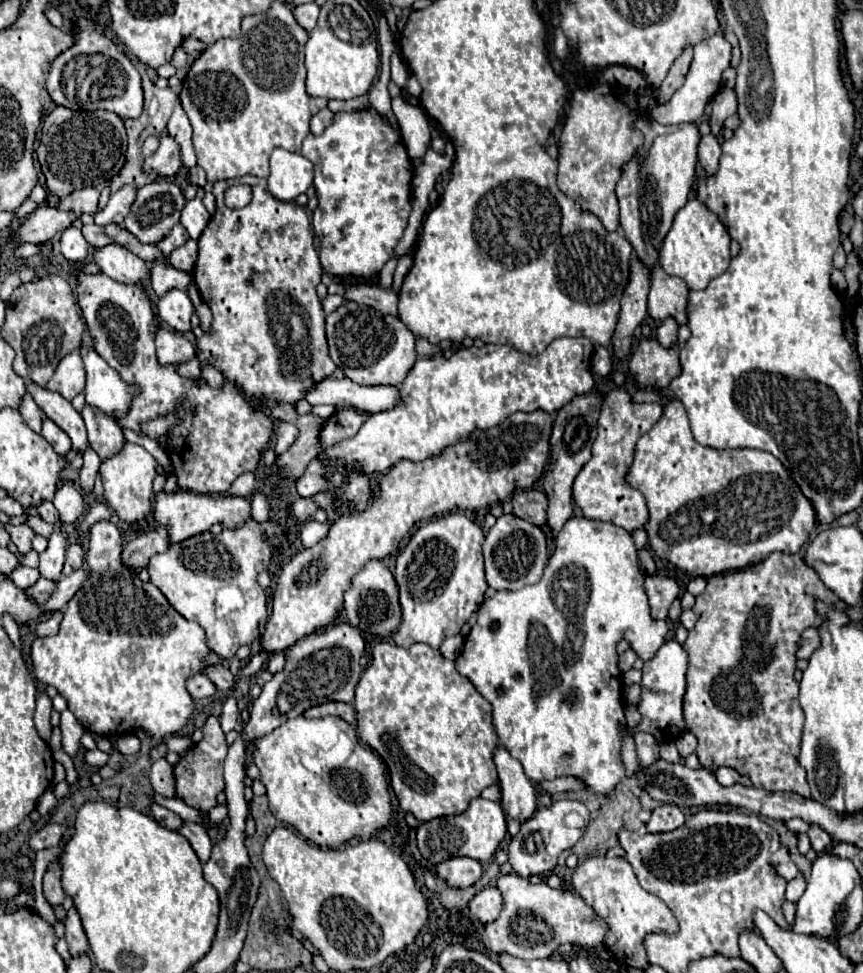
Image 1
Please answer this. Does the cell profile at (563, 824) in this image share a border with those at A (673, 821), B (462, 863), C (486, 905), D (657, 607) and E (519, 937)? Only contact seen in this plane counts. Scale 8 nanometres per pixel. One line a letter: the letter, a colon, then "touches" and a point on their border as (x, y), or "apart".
A: apart
B: apart
C: apart
D: apart
E: touches (519, 875)

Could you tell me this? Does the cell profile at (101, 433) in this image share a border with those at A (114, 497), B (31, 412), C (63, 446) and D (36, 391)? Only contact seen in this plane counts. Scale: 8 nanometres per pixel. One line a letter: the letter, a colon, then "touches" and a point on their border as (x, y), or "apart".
A: touches (115, 453)
B: apart
C: apart
D: touches (85, 430)

